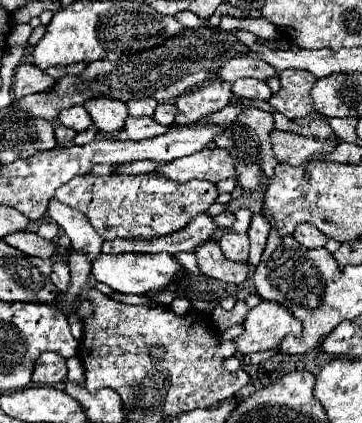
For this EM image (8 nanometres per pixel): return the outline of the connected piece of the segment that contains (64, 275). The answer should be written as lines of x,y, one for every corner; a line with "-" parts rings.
65,254
63,260
53,262
51,280
53,280
53,284
57,286
59,292
65,292
68,289
71,280
70,269
67,264
67,256
69,256
69,254

